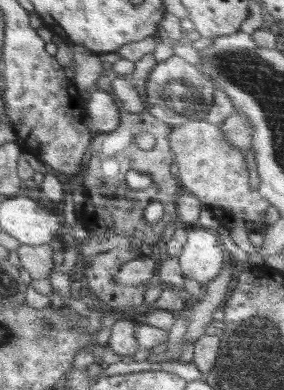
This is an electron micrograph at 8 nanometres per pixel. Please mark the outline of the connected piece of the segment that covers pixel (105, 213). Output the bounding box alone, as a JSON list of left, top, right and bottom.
[77,54,188,315]

